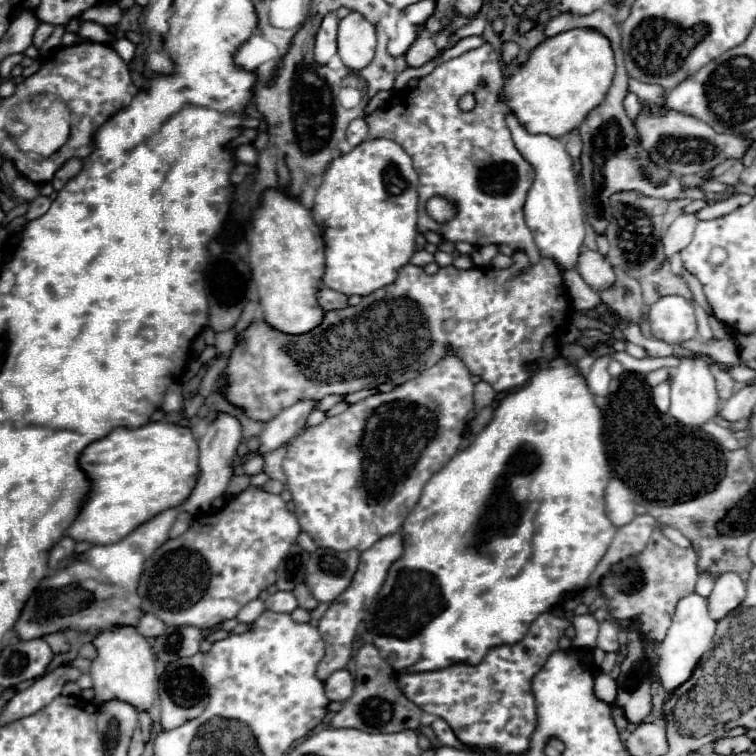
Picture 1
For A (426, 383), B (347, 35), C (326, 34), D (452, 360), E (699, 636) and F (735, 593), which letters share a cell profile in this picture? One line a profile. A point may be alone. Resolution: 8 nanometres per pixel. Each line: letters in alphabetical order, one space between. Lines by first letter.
A D
B
C
E
F

